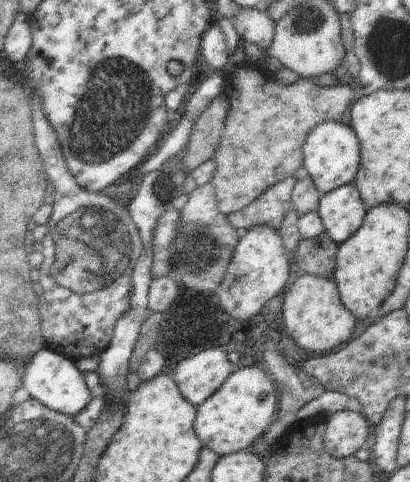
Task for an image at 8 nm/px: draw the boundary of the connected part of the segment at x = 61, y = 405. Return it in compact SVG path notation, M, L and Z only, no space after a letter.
M47 346L32 357L24 375L23 387L27 389L31 398L35 398L45 407L57 413L67 414L72 418L91 403L95 394L89 389L84 375L78 370L76 363L61 352Z

